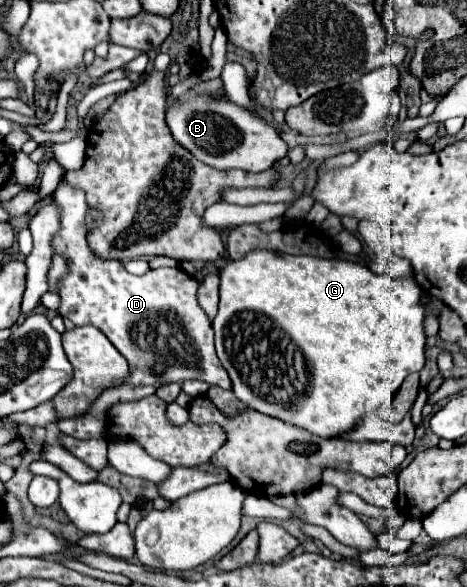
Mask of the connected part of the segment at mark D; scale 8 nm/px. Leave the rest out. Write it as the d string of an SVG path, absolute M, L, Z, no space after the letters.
M68 170L54 192L62 206L62 228L52 246L70 260L70 274L60 282L60 314L76 326L96 326L128 360L130 372L122 384L130 386L164 386L184 380L204 380L208 384L232 390L232 382L214 350L212 322L196 300L198 282L180 268L148 270L142 276L128 274L122 262L96 258L86 244L86 192L66 182Z

